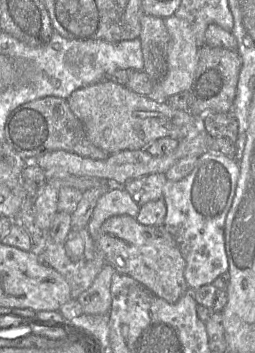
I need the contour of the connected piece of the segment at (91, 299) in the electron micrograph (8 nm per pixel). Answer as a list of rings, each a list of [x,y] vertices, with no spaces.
[[[106,263],[91,286],[77,298],[83,314],[102,315],[109,313],[112,305],[111,281],[116,270]]]

